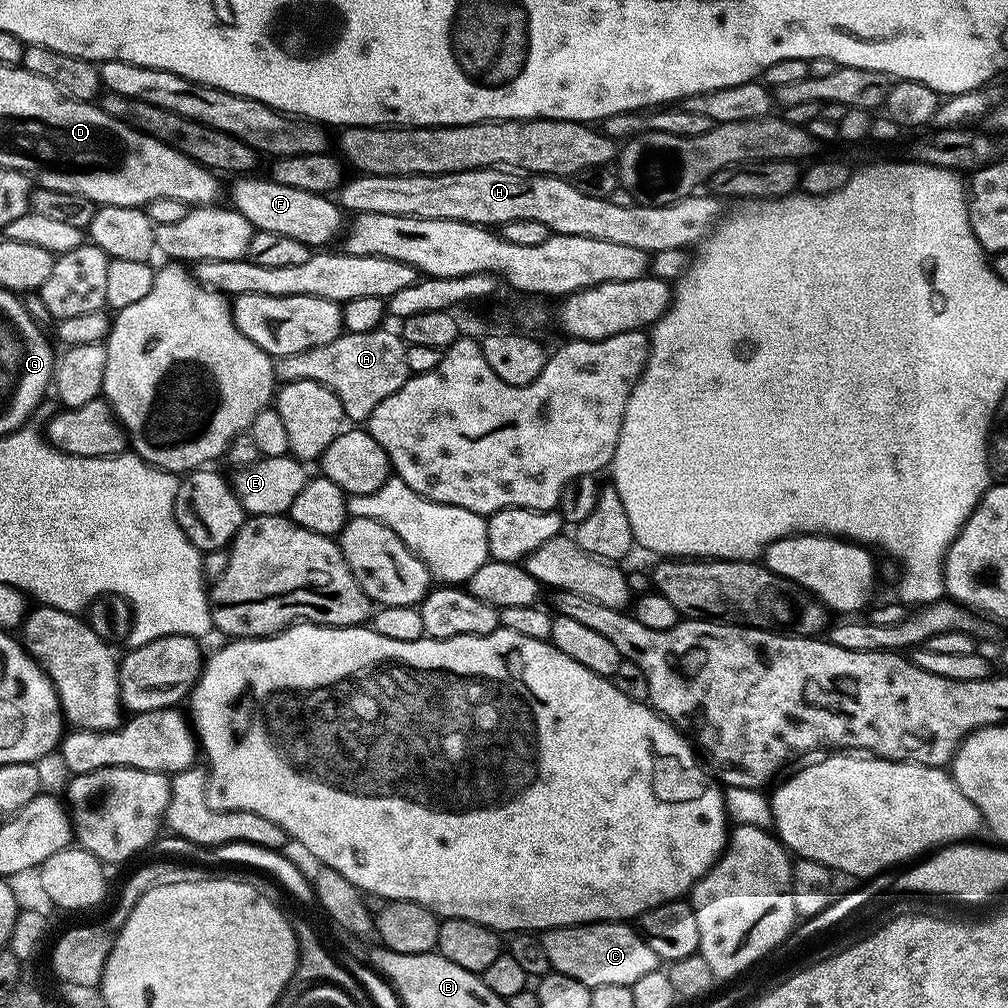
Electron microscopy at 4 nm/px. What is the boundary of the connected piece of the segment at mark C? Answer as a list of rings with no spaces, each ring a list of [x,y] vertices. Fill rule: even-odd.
[[[593,922],[579,926],[568,926],[563,930],[551,933],[546,956],[551,967],[558,972],[565,972],[567,976],[575,976],[589,986],[603,986],[605,984],[632,985],[642,978],[642,974],[657,971],[661,963],[660,956],[648,944],[647,939],[631,923],[628,922]]]

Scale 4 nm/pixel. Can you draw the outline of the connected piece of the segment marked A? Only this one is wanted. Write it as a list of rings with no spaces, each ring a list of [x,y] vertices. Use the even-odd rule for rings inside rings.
[[[353,327],[351,332],[342,334],[342,338],[334,338],[330,342],[302,346],[298,350],[273,351],[270,355],[271,381],[276,390],[284,388],[287,384],[307,382],[319,384],[326,389],[338,402],[341,417],[348,422],[371,421],[376,407],[386,399],[391,392],[402,386],[406,369],[404,364],[405,341],[400,341],[401,333],[392,332],[391,327],[379,328],[378,330],[366,330],[365,328]]]

